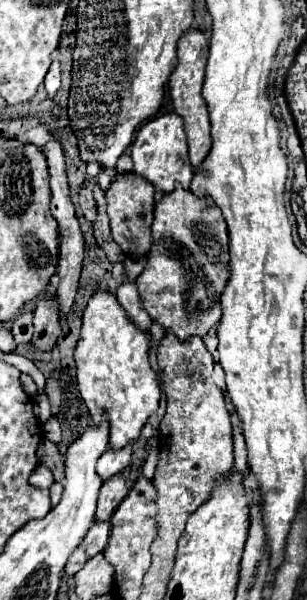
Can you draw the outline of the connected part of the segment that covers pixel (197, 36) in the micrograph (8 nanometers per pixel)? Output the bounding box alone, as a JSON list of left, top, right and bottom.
[169,30,211,168]

